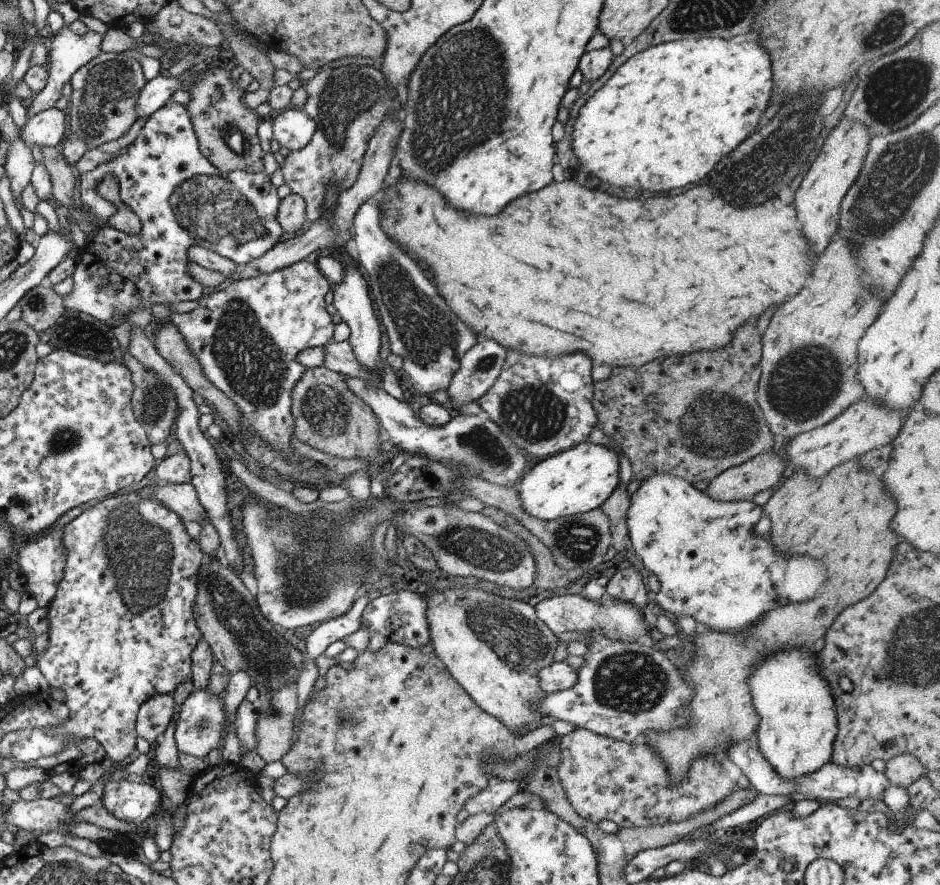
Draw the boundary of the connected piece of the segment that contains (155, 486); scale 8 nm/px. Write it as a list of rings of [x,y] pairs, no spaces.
[[[155,482],[138,490],[139,496],[151,496],[151,500],[159,500],[165,508],[171,508],[182,521],[193,521],[197,524],[205,522],[207,514],[201,508],[195,488],[191,483],[167,484]]]

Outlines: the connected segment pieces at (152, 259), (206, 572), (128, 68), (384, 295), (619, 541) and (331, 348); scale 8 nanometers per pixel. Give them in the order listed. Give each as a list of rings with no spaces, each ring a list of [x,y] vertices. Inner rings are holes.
[[[167,101],[150,114],[139,130],[137,137],[128,144],[129,148],[117,158],[99,164],[89,172],[78,176],[79,210],[87,212],[95,224],[95,232],[86,235],[87,242],[77,252],[74,259],[75,270],[72,274],[73,290],[63,296],[65,309],[84,312],[110,329],[126,321],[127,313],[155,305],[171,305],[177,302],[199,300],[203,286],[187,273],[187,250],[199,246],[216,252],[233,263],[247,264],[253,258],[259,258],[263,252],[273,248],[279,242],[283,230],[277,222],[277,208],[280,199],[275,186],[269,182],[265,172],[246,173],[235,169],[219,172],[199,152],[198,142],[193,132],[189,114],[183,105]],[[105,173],[110,173],[117,181],[118,195],[124,204],[139,220],[139,234],[131,236],[114,227],[103,225],[109,216],[117,213],[115,205],[101,198],[94,188],[92,180],[100,180]]]
[[[205,558],[197,574],[197,594],[194,618],[200,636],[207,642],[225,675],[245,672],[252,686],[265,686],[269,694],[283,686],[295,685],[298,671],[301,672],[305,655],[277,633],[273,624],[261,615],[255,597],[245,588],[237,574],[226,567],[223,561]]]
[[[124,54],[95,56],[78,68],[69,80],[70,98],[67,102],[68,130],[81,135],[88,149],[98,149],[103,143],[116,140],[135,122],[135,100],[146,83],[135,59]]]
[[[365,201],[357,208],[350,230],[352,253],[365,277],[369,276],[370,298],[377,306],[390,351],[401,357],[405,379],[411,382],[413,394],[430,396],[438,389],[445,390],[459,368],[461,356],[478,341],[475,334],[447,308],[415,260],[383,234],[374,202]]]
[[[618,482],[615,490],[613,490],[607,497],[607,500],[600,506],[603,514],[608,518],[610,544],[617,554],[625,550],[625,543],[628,542],[626,512],[629,508],[630,500],[625,487],[621,482]]]
[[[331,340],[329,343],[325,344],[323,354],[325,354],[322,364],[323,367],[337,374],[370,381],[374,385],[382,384],[381,378],[377,376],[377,372],[369,372],[369,370],[365,370],[365,368],[357,362],[348,340],[341,342]]]

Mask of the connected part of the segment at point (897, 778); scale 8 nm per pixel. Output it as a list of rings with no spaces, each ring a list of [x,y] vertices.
[[[901,753],[889,760],[884,761],[884,775],[887,777],[890,786],[907,788],[923,776],[924,768],[912,754]]]

